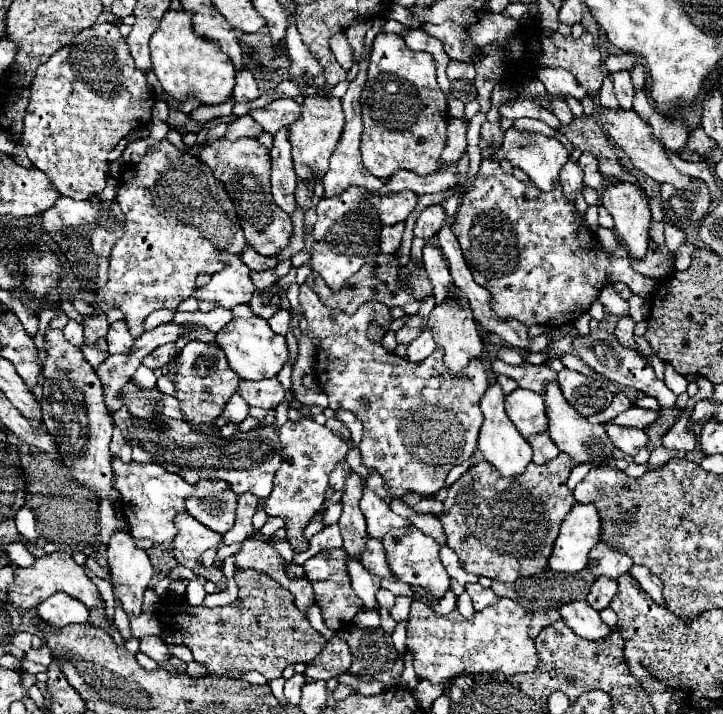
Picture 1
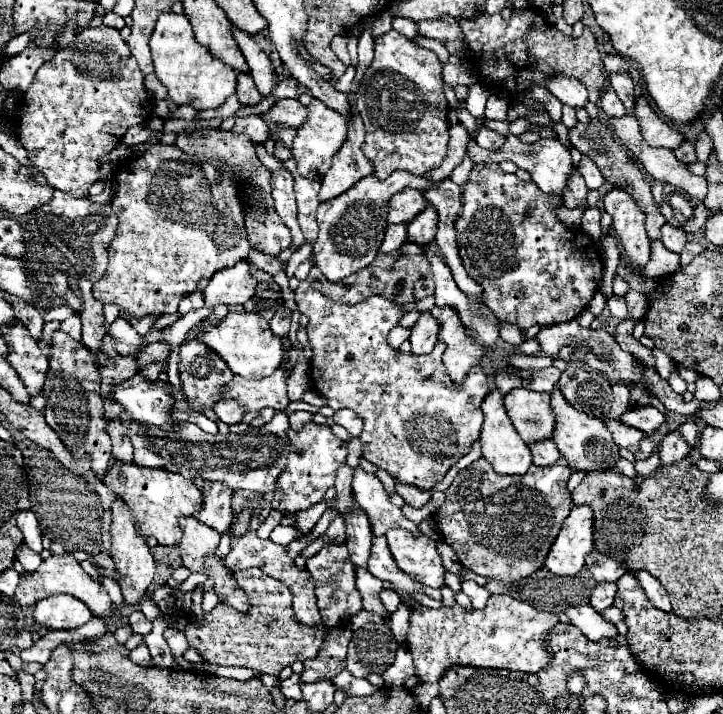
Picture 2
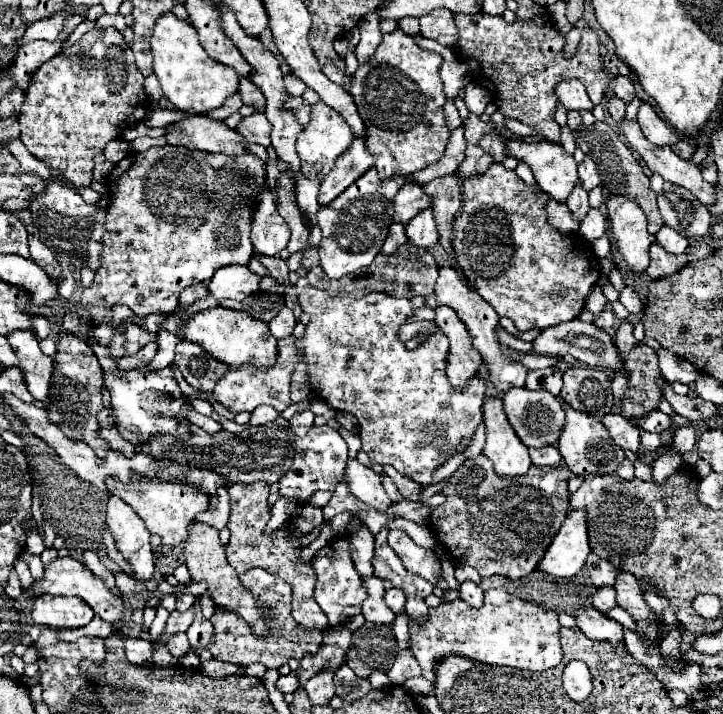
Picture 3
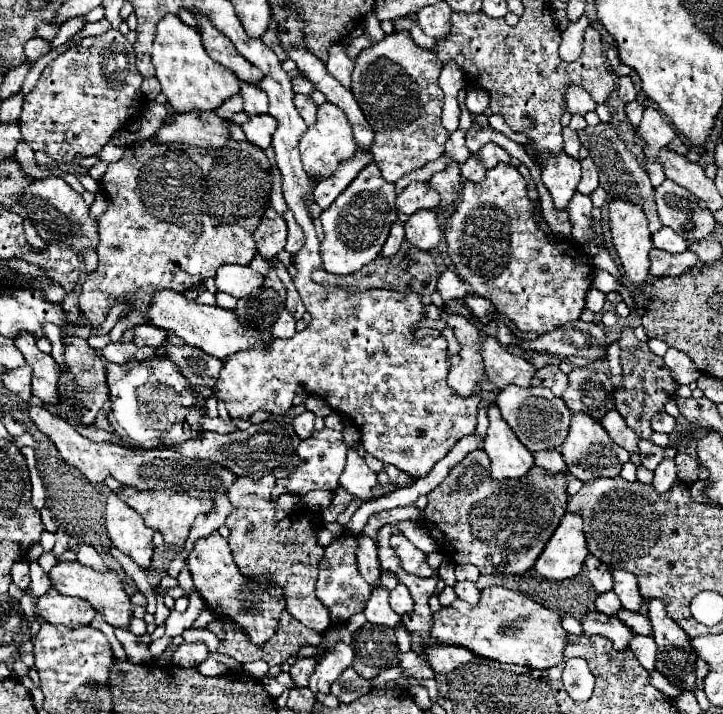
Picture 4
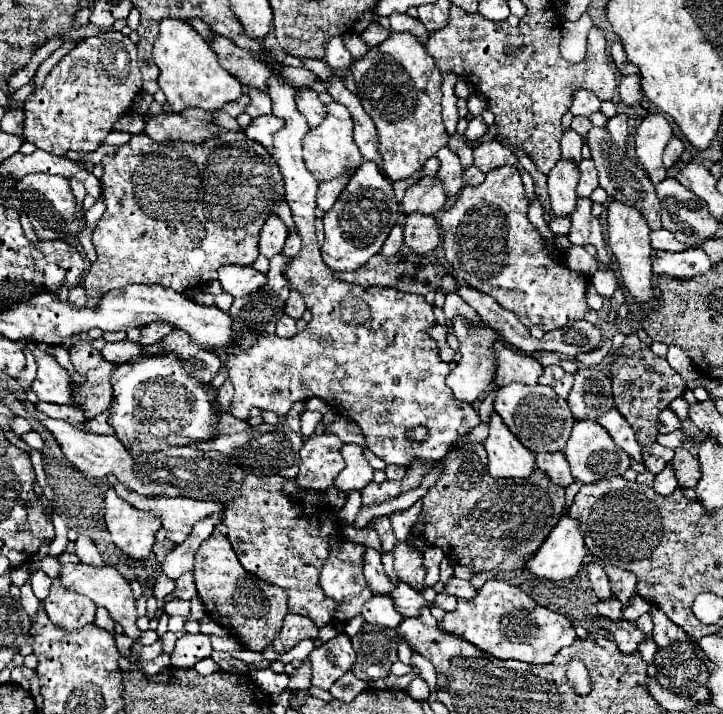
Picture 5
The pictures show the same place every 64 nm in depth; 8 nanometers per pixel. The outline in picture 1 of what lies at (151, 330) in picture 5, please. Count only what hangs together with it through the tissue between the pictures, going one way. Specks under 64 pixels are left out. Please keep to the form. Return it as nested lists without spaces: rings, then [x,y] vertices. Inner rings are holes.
[[[124,320],[110,324],[106,342],[108,342],[108,352],[110,354],[128,354],[132,350],[134,338],[128,332],[128,326],[124,324]]]

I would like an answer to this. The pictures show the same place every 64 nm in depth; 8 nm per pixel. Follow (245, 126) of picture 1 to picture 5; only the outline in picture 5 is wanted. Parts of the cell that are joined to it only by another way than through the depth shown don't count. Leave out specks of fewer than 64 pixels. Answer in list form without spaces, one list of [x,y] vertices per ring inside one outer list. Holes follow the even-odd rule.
[[[268,114],[268,116],[260,116],[256,118],[244,132],[250,140],[256,140],[260,142],[268,152],[272,152],[272,140],[274,140],[274,134],[284,126],[284,120],[280,120],[278,116],[274,114]]]

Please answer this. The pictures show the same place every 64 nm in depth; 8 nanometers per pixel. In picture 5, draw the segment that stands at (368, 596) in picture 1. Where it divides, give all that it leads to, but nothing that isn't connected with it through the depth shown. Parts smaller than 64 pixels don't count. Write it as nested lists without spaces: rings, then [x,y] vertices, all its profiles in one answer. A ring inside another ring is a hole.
[[[372,596],[372,600],[368,600],[362,608],[362,618],[368,624],[382,628],[396,628],[404,620],[404,616],[396,612],[390,596]]]

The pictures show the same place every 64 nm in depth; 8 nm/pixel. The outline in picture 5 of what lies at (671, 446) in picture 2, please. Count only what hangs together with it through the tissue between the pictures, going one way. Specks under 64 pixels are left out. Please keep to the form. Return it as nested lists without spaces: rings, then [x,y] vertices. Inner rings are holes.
[[[666,464],[666,468],[664,468],[660,474],[656,474],[654,490],[656,490],[658,494],[662,494],[662,496],[668,496],[668,494],[672,494],[676,488],[678,488],[678,482],[676,482],[676,478],[674,478],[674,470],[672,470],[670,464]]]

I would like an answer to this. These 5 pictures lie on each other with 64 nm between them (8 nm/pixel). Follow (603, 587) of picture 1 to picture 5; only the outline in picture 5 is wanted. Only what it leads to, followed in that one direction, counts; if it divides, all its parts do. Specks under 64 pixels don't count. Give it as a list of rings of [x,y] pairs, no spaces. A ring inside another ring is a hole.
[[[612,598],[610,602],[598,602],[598,612],[600,612],[600,616],[604,616],[604,618],[608,618],[608,620],[622,620],[620,610],[622,610],[622,604],[620,604],[620,600],[616,600],[616,598]]]

